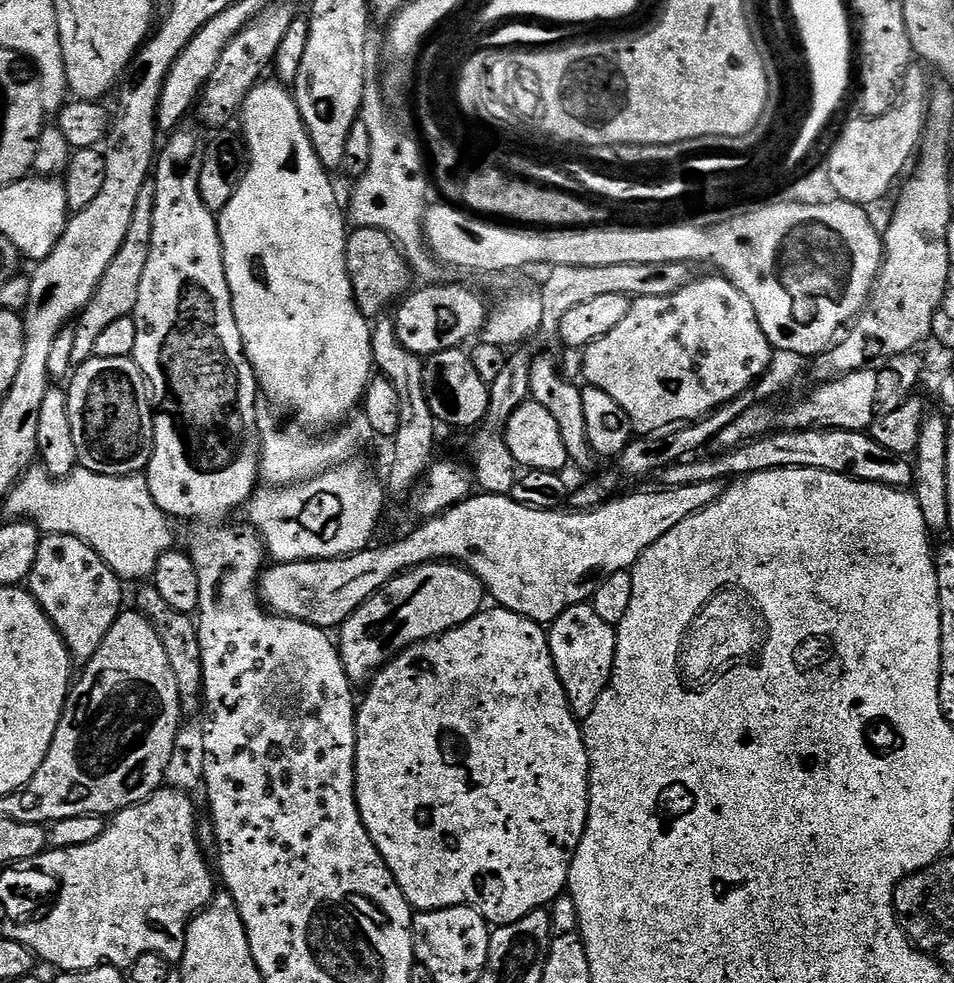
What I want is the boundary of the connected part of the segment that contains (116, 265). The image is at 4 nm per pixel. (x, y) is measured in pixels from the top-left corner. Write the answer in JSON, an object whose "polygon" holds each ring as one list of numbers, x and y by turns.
{"polygon":[[150,178,138,193,138,202,134,205,134,219,130,221,130,230,126,230,126,238,114,254,110,266,106,266,106,274,102,274,102,282,94,290,94,298,80,311,74,321,74,351,70,358,73,365,79,366,96,355,95,347,101,333,120,318,131,317,136,311,138,302,138,285,142,283,142,274,146,270,146,258,150,258,150,242,154,234,154,198,156,182]]}

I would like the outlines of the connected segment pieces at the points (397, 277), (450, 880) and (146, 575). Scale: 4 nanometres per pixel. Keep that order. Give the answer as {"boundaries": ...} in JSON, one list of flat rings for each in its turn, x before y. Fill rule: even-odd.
{"boundaries":[[[357,228,348,237,346,266,360,313,369,318,381,315,383,308,397,303,409,291,410,267,396,241,380,229]],[[490,608,454,630,402,650,372,677,372,689,362,696,356,710,356,805,378,854,382,854,390,874,416,912,467,906,481,912,489,925,499,926,547,909,565,895,572,859,588,821,588,751,581,721,570,710,566,690,556,673,547,631,509,608]],[[33,466,14,485,7,500,3,501,2,508,9,512,9,517,27,518,34,522,41,533,57,532,77,536,82,542,89,544,108,563,110,570,114,570,114,574,124,582,147,581,158,566,158,558,173,547,173,521,154,502,147,475,144,474,103,476,77,466,70,475,57,478,42,466]]]}

